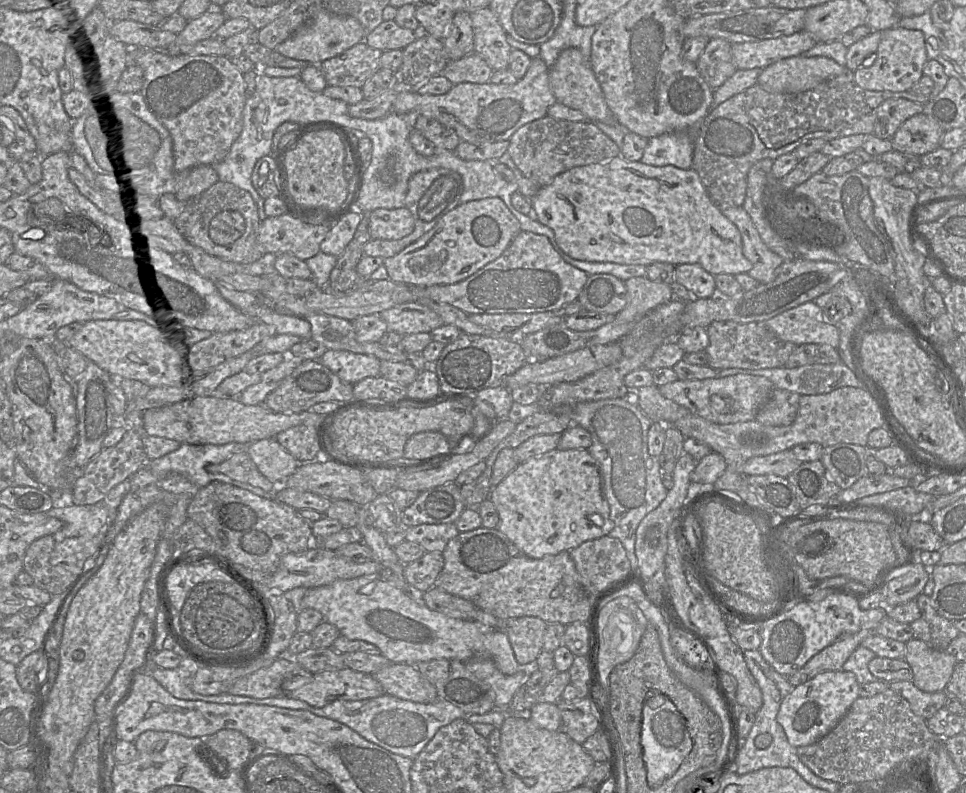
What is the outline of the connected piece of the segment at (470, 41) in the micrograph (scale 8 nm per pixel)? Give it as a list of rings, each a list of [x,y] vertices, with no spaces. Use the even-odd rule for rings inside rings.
[[[467,9],[454,15],[451,32],[443,43],[448,61],[458,60],[474,51],[473,21]]]

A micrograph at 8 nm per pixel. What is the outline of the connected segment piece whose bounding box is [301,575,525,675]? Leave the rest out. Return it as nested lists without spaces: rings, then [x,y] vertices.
[[[380,575],[341,579],[309,589],[301,602],[301,609],[306,608],[319,611],[323,621],[337,627],[346,638],[375,645],[392,663],[414,665],[436,659],[466,663],[471,659],[490,659],[505,675],[514,675],[525,669],[516,661],[505,631],[433,611],[421,602],[420,595],[415,599]]]

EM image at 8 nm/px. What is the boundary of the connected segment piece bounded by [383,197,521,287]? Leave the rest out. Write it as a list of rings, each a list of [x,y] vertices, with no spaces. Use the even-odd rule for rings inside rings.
[[[499,197],[460,203],[444,214],[436,225],[418,240],[406,246],[398,254],[385,258],[383,266],[388,272],[389,279],[395,283],[419,287],[454,284],[498,258],[520,231],[519,221]]]

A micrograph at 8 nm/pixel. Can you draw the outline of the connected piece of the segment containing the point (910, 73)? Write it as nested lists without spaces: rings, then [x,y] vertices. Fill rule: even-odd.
[[[900,26],[882,31],[881,40],[875,53],[874,60],[854,71],[854,79],[858,86],[870,91],[903,92],[911,90],[924,75],[923,68],[929,60],[926,52],[925,37],[920,30],[906,29]]]

